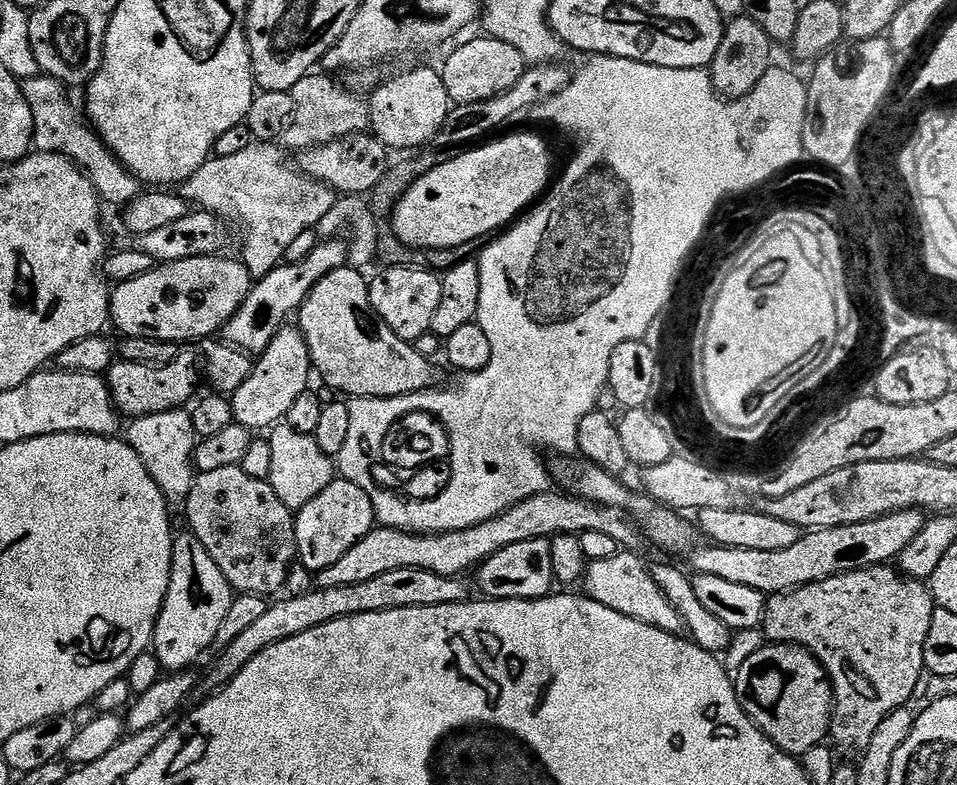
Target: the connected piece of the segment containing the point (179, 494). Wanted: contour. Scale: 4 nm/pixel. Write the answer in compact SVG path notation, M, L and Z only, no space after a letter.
M175 408L149 416L137 416L129 424L132 425L128 428L126 443L132 447L134 454L138 454L138 458L142 458L142 466L150 470L150 478L158 482L158 490L162 490L169 505L183 505L198 475L194 467L198 437L191 411Z

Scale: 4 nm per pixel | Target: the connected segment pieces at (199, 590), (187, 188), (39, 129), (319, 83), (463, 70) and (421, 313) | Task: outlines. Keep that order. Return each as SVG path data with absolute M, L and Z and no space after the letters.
M184 530L181 536L179 533L172 541L170 586L150 645L151 651L155 652L158 658L161 669L167 670L169 673L191 669L193 667L192 663L208 647L211 649L215 645L218 638L218 629L222 626L233 599L234 593L230 582L226 582L226 574L222 574L222 570L218 570L218 562L214 562L214 558L210 558L206 546L202 546L202 542L198 542L198 538L193 536L191 531Z
M254 140L249 143L232 154L208 159L194 175L177 185L176 194L188 203L215 214L218 218L238 228L242 236L241 261L247 266L252 278L257 280L268 276L270 270L276 268L284 260L285 252L290 248L294 239L319 227L322 218L337 205L338 196L325 184L318 183L317 180L312 180L299 171L286 170L285 166L280 164L280 159L284 156L281 145L273 141Z
M39 74L21 81L21 88L35 120L33 149L36 152L58 153L67 157L84 172L101 201L107 205L121 207L141 195L141 181L87 123L82 124L66 94L67 87L60 80Z
M309 74L302 78L291 90L296 113L284 133L282 140L289 148L303 150L316 148L319 144L329 144L341 140L343 136L358 136L370 128L370 104L360 96L351 96L340 84L328 84L329 77L324 74Z
M483 38L472 40L461 48L456 48L444 60L442 75L448 91L449 101L453 105L473 104L494 98L510 90L520 81L526 71L526 61L522 54L510 42Z
M385 267L376 277L371 277L368 286L370 302L380 315L380 320L386 322L386 326L390 326L390 330L394 330L394 334L398 334L398 338L409 342L414 342L432 331L434 313L438 311L438 302L442 299L441 277L420 267Z

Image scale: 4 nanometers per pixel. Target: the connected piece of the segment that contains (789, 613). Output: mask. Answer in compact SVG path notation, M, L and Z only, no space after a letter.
M892 566L863 568L862 570L854 570L846 574L831 576L825 580L819 580L801 588L791 588L789 592L771 593L767 597L764 606L762 633L764 632L765 637L763 639L765 641L774 644L796 644L799 648L804 648L828 671L828 678L832 682L832 694L834 697L834 703L832 705L832 727L830 729L831 743L837 749L856 748L856 750L862 750L870 742L874 730L878 730L878 725L882 722L882 718L886 718L894 710L903 708L909 703L908 699L915 694L916 687L920 684L920 675L925 675L924 643L926 642L926 634L930 634L930 618L934 618L934 610L936 608L936 601L932 598L931 587L925 581L912 580Z

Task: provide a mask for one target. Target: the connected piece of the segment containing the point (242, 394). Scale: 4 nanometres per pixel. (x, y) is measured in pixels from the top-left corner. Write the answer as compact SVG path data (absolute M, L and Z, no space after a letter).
M299 327L281 328L270 346L266 346L266 350L255 357L250 378L246 378L246 382L242 382L242 386L231 393L233 421L253 430L268 430L281 423L297 398L309 391L308 375L313 375L313 372L312 355Z

